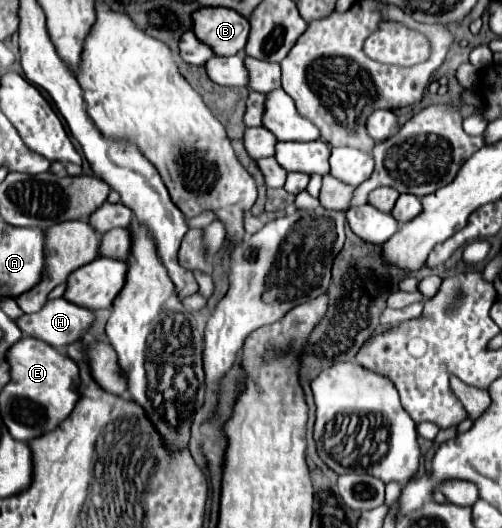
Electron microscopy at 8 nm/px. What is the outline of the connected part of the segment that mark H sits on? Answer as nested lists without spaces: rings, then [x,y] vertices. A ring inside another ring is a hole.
[[[51,299],[39,313],[23,315],[17,321],[21,331],[57,349],[81,341],[93,323],[95,313],[91,309],[79,307],[67,299]]]

